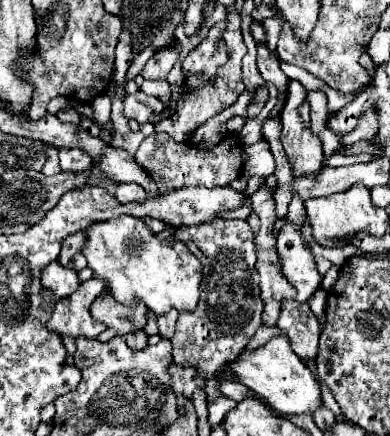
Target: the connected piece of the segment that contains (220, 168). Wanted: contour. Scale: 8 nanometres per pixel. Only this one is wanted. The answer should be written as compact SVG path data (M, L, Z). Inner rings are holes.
M150 135L142 141L136 163L140 163L146 173L156 181L162 195L170 193L172 189L182 187L216 187L228 185L230 179L236 179L242 169L242 147L240 141L234 137L226 137L222 143L214 145L212 149L198 149L192 143L176 143L168 135Z

